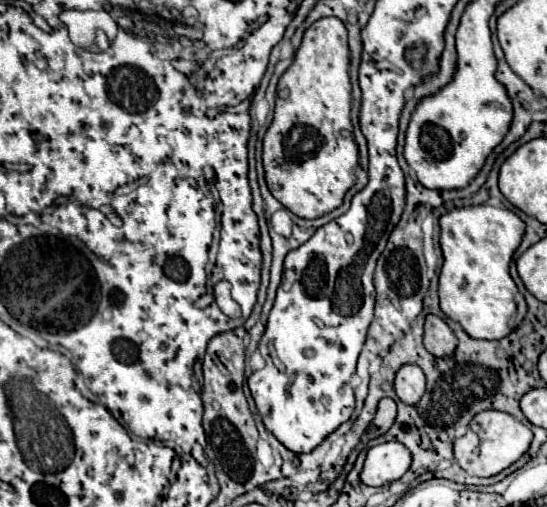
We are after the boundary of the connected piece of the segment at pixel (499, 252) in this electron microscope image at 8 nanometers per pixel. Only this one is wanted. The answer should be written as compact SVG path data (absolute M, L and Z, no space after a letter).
M489 204L455 208L441 216L443 268L439 274L441 310L477 340L501 340L525 318L527 302L509 274L513 252L523 240L523 220L505 208Z

